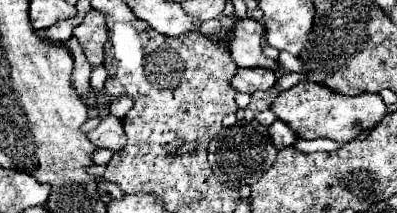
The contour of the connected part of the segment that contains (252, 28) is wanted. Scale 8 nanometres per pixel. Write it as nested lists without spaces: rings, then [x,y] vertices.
[[[234,17],[232,39],[228,41],[228,51],[238,67],[264,67],[278,71],[278,63],[262,53],[264,27],[254,19]]]

